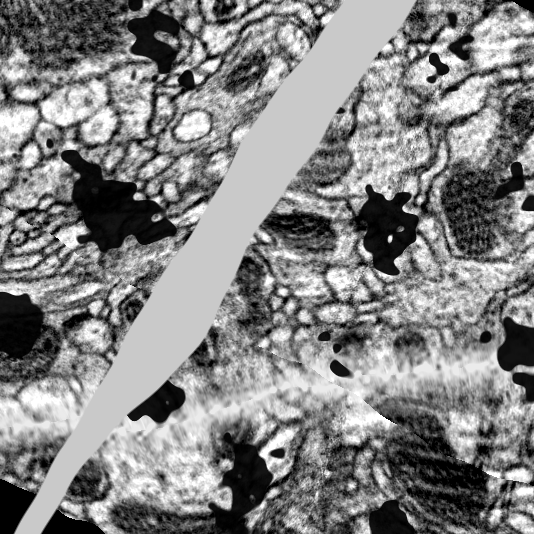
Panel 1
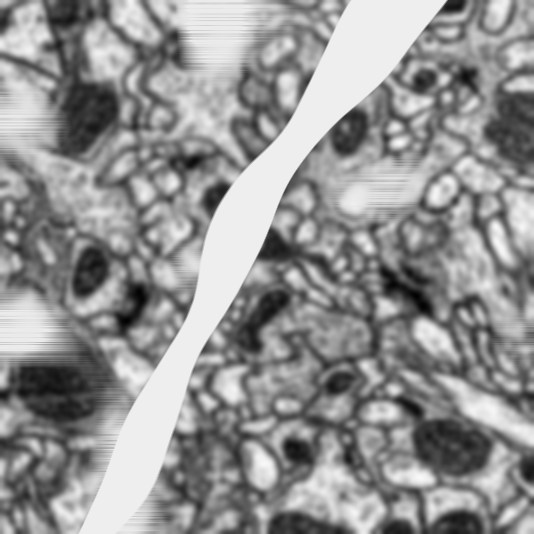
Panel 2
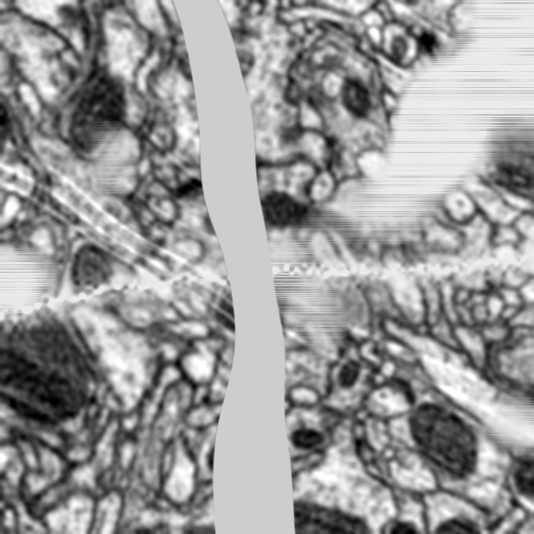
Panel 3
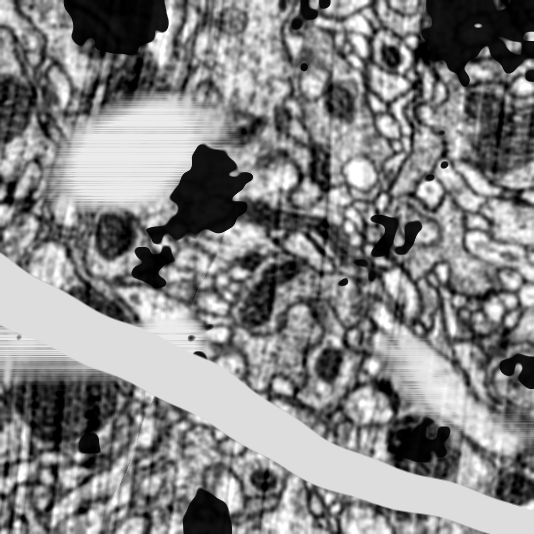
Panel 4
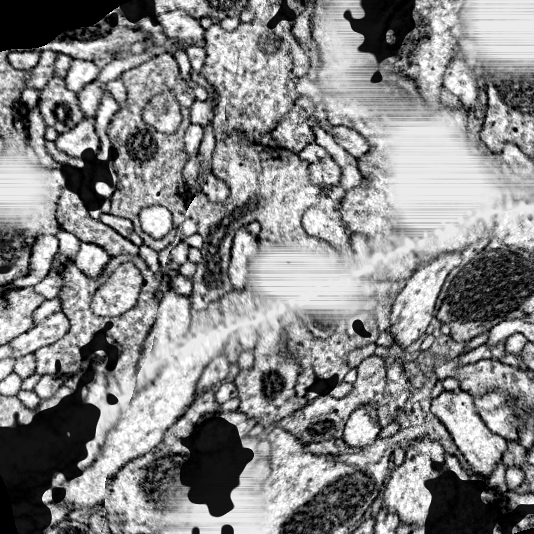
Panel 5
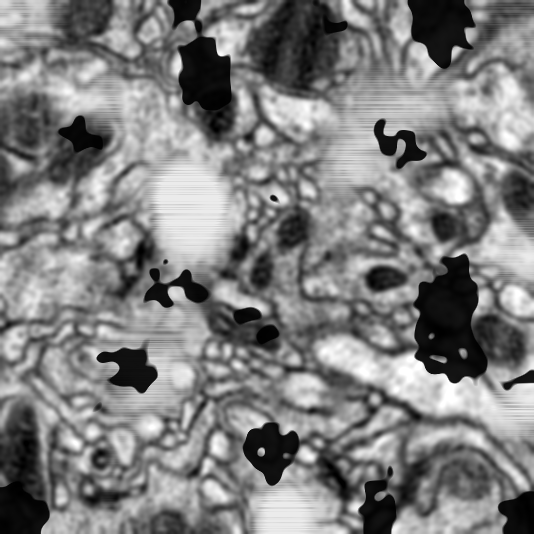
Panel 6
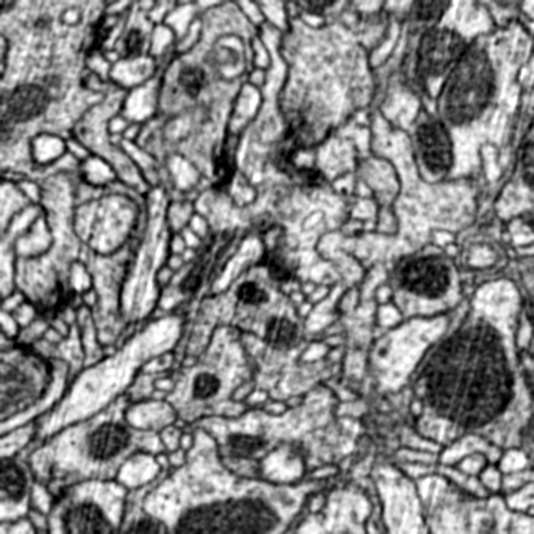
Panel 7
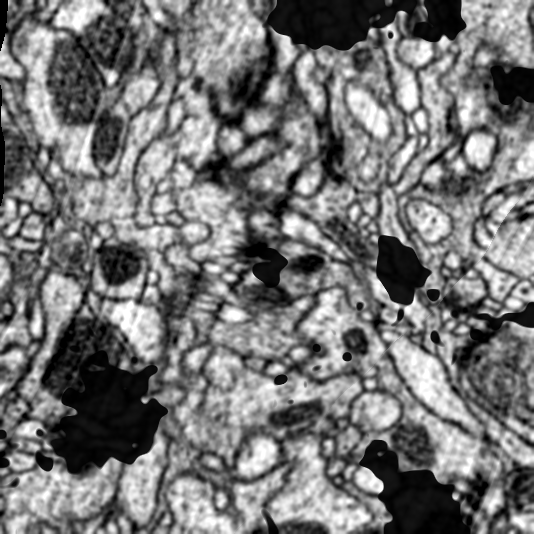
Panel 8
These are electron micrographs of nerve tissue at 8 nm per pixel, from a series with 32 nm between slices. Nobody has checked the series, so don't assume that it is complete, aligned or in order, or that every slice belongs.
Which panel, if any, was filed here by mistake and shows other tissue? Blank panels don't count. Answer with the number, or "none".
none

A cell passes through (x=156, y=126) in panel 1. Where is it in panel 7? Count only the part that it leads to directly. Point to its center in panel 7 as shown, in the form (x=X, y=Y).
(x=147, y=165)

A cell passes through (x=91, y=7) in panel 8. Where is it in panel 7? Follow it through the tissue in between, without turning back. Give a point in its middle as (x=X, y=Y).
(x=464, y=21)

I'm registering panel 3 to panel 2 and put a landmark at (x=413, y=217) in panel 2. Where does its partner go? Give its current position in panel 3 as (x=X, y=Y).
(x=436, y=218)

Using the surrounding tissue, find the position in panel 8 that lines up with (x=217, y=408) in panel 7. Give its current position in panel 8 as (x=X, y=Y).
(x=339, y=366)

